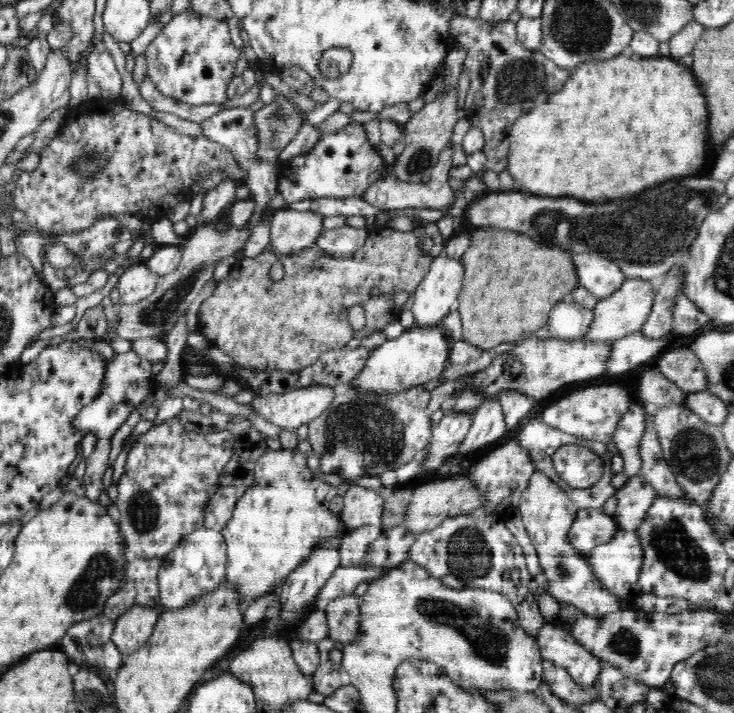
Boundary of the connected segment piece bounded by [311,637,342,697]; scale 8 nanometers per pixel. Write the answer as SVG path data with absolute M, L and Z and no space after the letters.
M326 637L322 641L318 641L316 646L320 651L320 663L311 678L315 692L327 697L342 686L342 678L338 673L338 667L329 658L330 650L334 650L334 647L338 645Z

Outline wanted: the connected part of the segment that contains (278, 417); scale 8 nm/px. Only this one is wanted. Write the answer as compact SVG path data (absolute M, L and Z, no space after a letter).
M310 386L282 394L257 395L250 406L267 421L284 430L298 430L302 424L308 424L319 418L334 402L336 393L330 386Z

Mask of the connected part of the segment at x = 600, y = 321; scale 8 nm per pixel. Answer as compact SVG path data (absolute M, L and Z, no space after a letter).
M626 279L615 293L597 301L593 308L593 321L582 339L614 341L641 330L654 305L652 289L650 279Z

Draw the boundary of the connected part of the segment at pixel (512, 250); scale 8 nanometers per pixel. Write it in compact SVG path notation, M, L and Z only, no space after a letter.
M479 228L474 229L470 233L470 246L464 251L461 256L461 262L464 265L464 278L462 281L462 288L457 298L456 309L460 313L462 321L462 341L468 344L473 344L482 350L490 350L490 348L496 347L500 344L506 344L506 342L517 342L524 340L525 338L534 335L534 332L539 328L542 328L546 322L548 322L551 308L562 300L570 298L572 290L574 290L579 284L578 269L576 269L572 254L574 252L564 252L562 248L550 248L550 246L540 246L536 244L530 236L526 234L520 234L514 230L494 229L494 228Z

